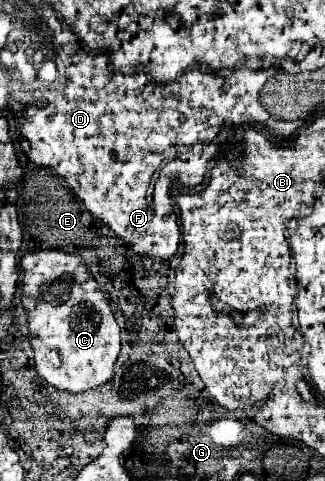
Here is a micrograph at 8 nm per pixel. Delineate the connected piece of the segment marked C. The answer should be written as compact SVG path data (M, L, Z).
M63 250L29 252L21 260L21 306L27 312L35 370L51 386L67 392L93 390L113 378L119 354L119 326L79 254Z

